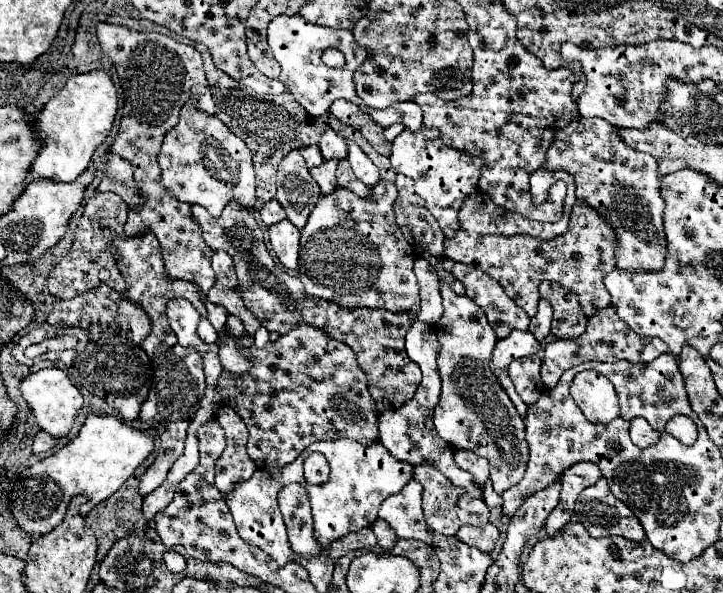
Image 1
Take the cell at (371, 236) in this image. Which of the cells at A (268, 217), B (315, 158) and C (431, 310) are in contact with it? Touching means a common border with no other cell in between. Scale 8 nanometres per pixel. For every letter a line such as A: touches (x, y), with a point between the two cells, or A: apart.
A: apart
B: apart
C: touches (418, 283)

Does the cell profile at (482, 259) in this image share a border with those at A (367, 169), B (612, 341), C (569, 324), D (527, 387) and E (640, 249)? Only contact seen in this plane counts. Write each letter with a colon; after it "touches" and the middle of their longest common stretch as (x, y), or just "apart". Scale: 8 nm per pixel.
A: apart
B: touches (599, 310)
C: touches (570, 290)
D: apart
E: touches (607, 223)

